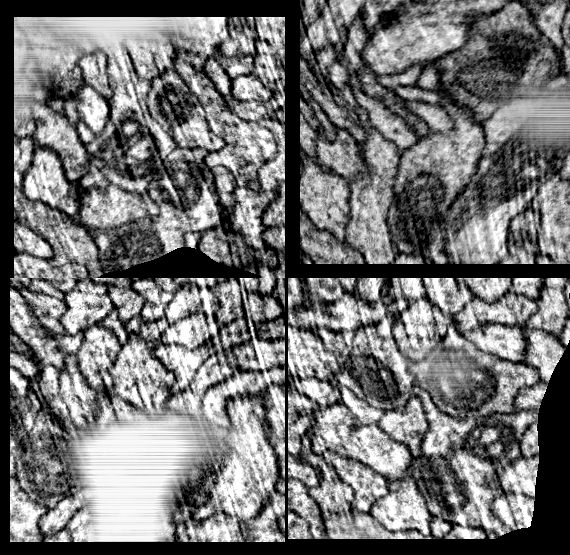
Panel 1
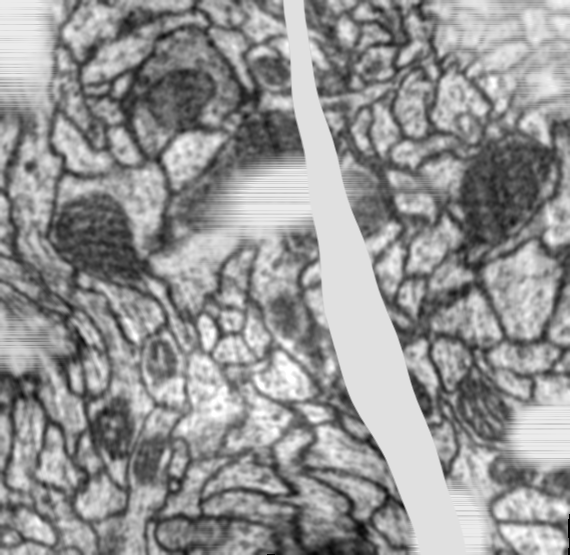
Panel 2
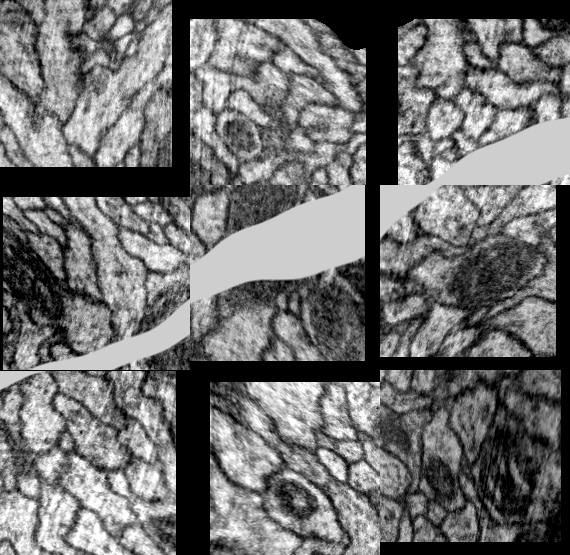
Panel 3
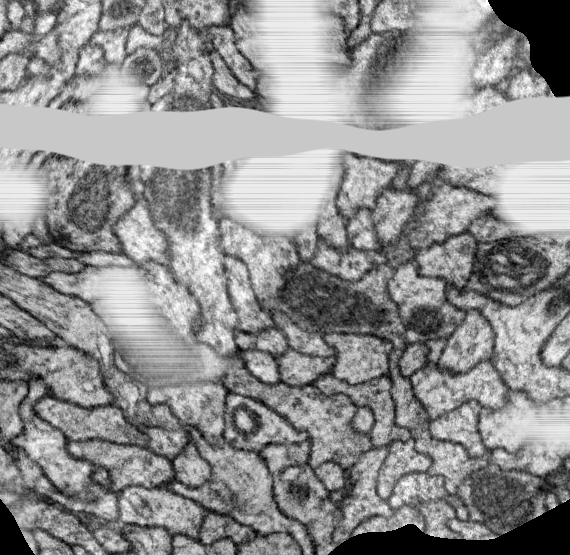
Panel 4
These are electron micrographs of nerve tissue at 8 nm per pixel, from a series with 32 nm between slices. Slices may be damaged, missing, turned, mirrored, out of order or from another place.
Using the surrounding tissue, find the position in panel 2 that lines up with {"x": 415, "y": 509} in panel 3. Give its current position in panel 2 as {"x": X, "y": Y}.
{"x": 320, "y": 418}

